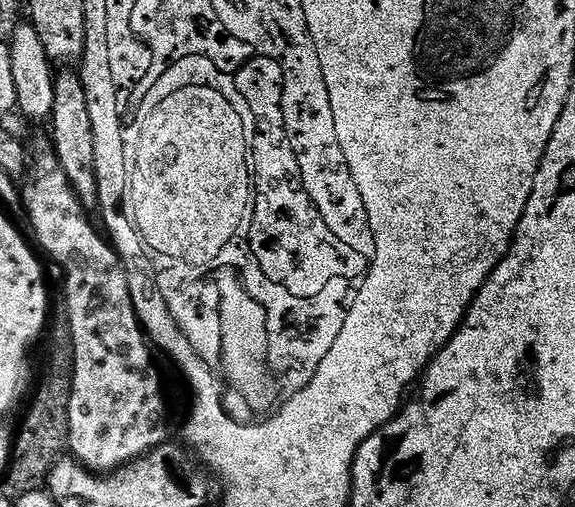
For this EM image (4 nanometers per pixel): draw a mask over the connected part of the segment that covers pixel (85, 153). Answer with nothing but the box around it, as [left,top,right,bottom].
[51,70,97,200]

